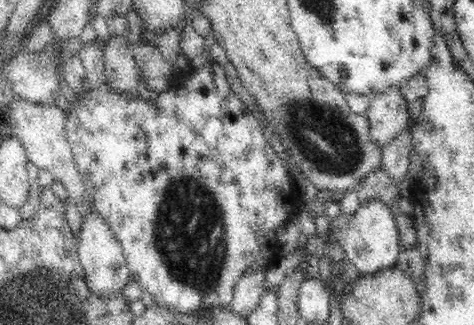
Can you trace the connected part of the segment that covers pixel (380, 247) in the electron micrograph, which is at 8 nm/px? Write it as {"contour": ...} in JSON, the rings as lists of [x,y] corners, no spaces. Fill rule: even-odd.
{"contour":[[[371,200],[348,216],[349,221],[338,233],[338,243],[349,261],[365,275],[378,274],[380,271],[396,267],[399,254],[404,245],[399,244],[399,231],[395,215],[381,201]]]}

